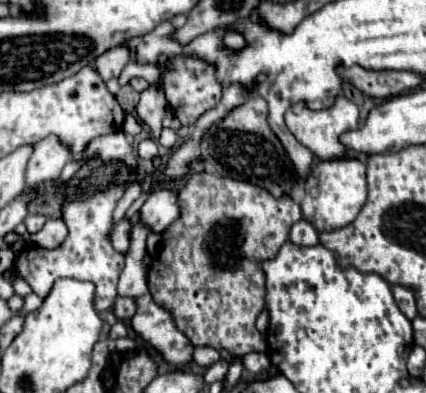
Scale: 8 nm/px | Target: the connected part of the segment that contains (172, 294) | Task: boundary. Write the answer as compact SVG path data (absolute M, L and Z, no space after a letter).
M201 172L201 174L193 174L185 186L179 190L177 194L177 204L181 208L181 214L177 220L173 220L165 232L163 232L163 246L161 246L161 252L157 256L157 260L153 258L153 262L149 264L147 268L147 284L149 284L149 292L153 294L153 300L155 304L159 304L161 308L165 308L171 318L175 320L175 326L191 340L193 346L211 346L215 350L223 350L227 348L233 356L245 356L249 352L267 352L267 342L265 342L265 336L255 328L255 320L257 316L263 312L263 306L265 306L265 272L261 268L261 264L265 260L271 260L277 250L289 240L289 228L293 226L295 222L295 214L297 214L297 220L301 218L301 210L295 206L295 202L291 200L291 196L281 196L281 198L275 198L271 192L267 192L265 188L261 186L255 186L255 184L249 184L249 182L243 182L243 180L233 180L229 176L215 176L215 174L207 174L207 172Z

